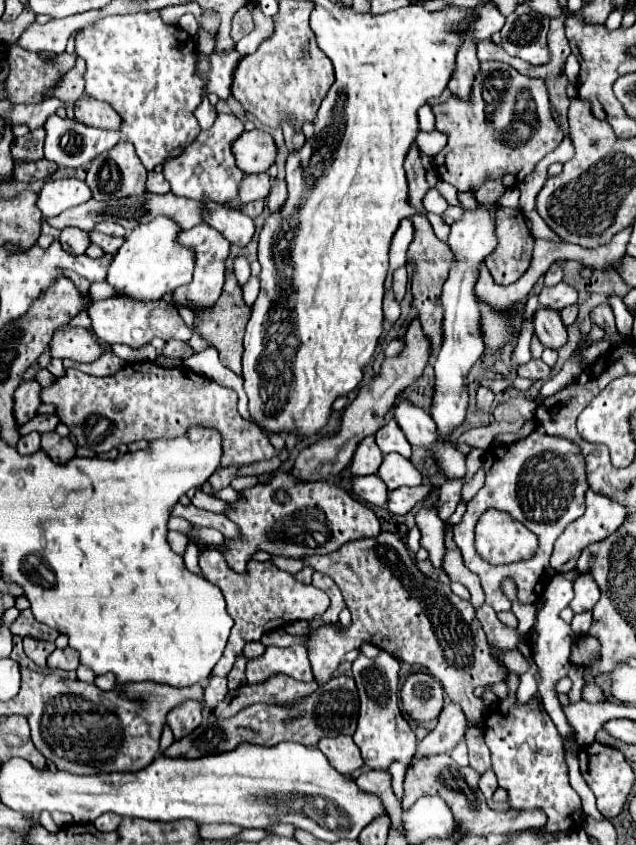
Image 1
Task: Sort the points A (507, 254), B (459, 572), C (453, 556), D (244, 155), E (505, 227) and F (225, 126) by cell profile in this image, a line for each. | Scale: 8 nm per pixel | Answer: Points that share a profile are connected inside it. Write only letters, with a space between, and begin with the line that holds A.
A E
B C
D
F

